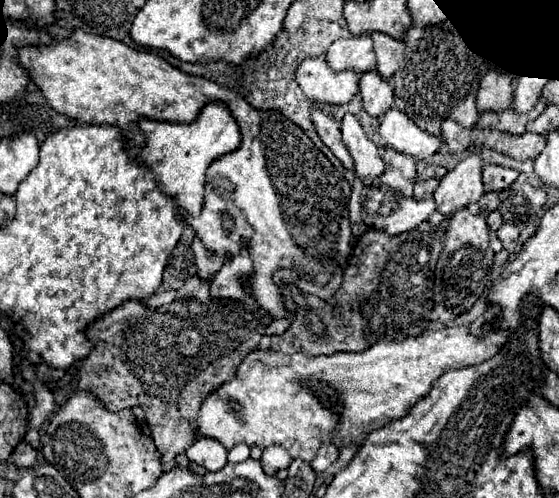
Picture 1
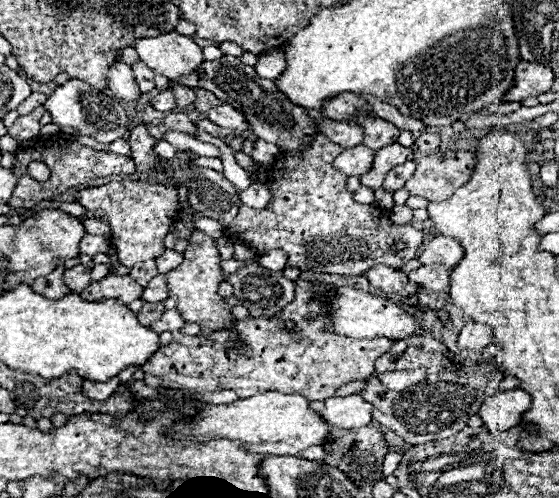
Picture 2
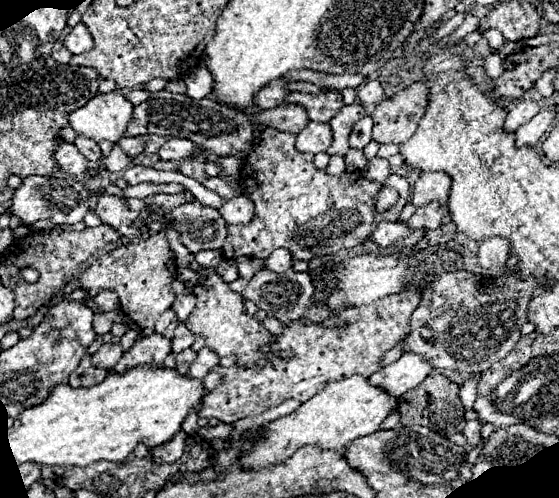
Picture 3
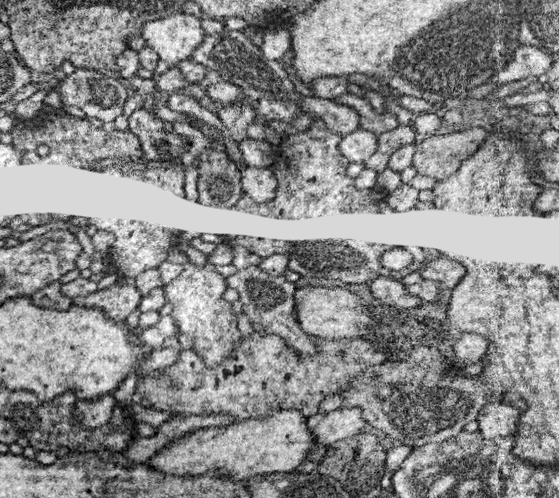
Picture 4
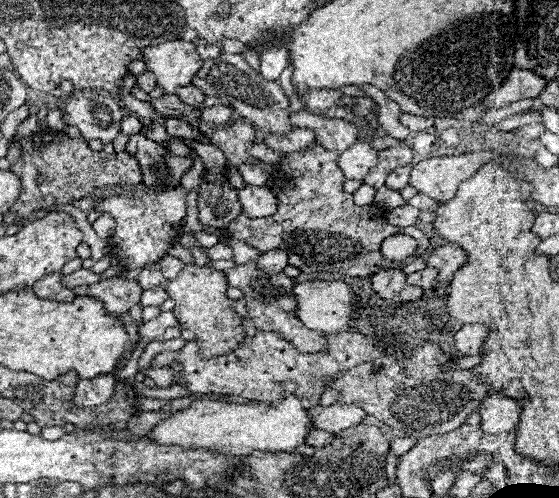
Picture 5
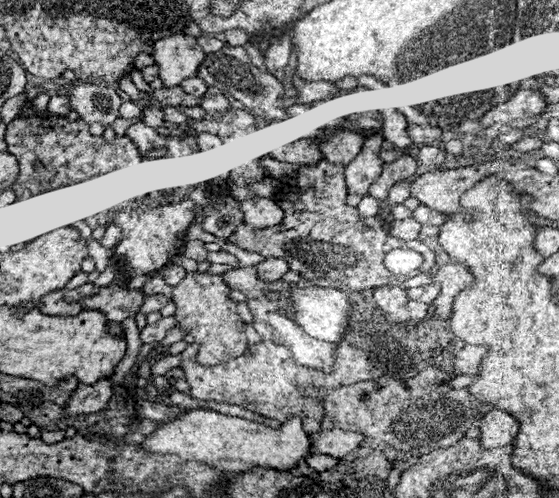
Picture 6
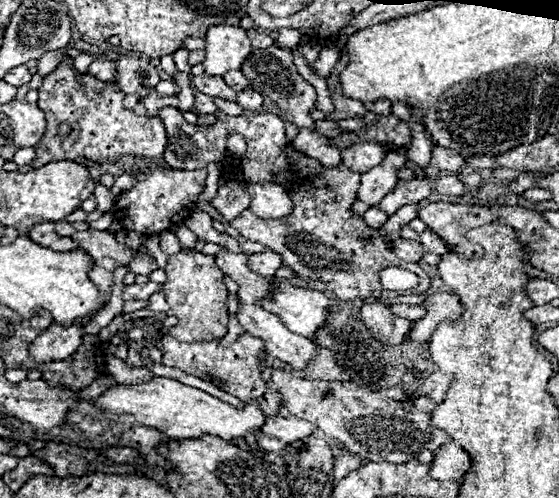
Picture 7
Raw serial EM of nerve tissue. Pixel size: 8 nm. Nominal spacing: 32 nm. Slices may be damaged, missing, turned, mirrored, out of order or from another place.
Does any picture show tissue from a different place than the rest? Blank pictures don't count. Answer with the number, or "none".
1

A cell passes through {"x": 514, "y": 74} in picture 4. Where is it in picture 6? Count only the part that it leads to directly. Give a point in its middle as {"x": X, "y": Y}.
{"x": 525, "y": 104}

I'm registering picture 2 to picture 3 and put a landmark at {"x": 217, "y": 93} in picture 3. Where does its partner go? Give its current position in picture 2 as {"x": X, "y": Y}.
{"x": 285, "y": 81}

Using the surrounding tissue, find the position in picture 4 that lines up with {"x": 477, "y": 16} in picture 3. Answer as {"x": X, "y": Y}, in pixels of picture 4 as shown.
{"x": 555, "y": 91}

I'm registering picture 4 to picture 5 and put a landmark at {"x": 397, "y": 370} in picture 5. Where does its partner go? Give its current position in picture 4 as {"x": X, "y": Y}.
{"x": 395, "y": 377}

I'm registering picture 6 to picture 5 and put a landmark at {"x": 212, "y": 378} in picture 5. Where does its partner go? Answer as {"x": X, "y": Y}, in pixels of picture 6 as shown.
{"x": 212, "y": 385}

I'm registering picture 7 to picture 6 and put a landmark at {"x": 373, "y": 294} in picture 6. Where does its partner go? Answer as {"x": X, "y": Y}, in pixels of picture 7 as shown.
{"x": 360, "y": 303}

